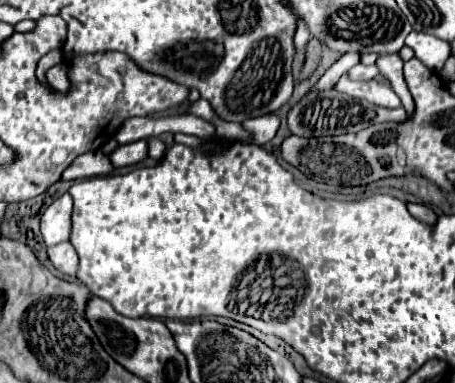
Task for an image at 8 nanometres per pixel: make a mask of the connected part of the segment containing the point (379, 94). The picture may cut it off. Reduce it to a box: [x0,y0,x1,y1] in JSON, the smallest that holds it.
[335,75,401,109]

